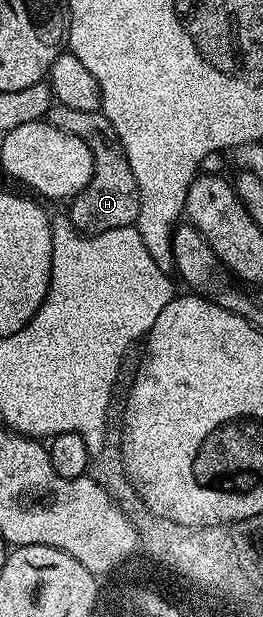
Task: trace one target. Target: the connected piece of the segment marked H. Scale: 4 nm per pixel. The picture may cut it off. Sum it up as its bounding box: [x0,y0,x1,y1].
[46,103,139,235]

